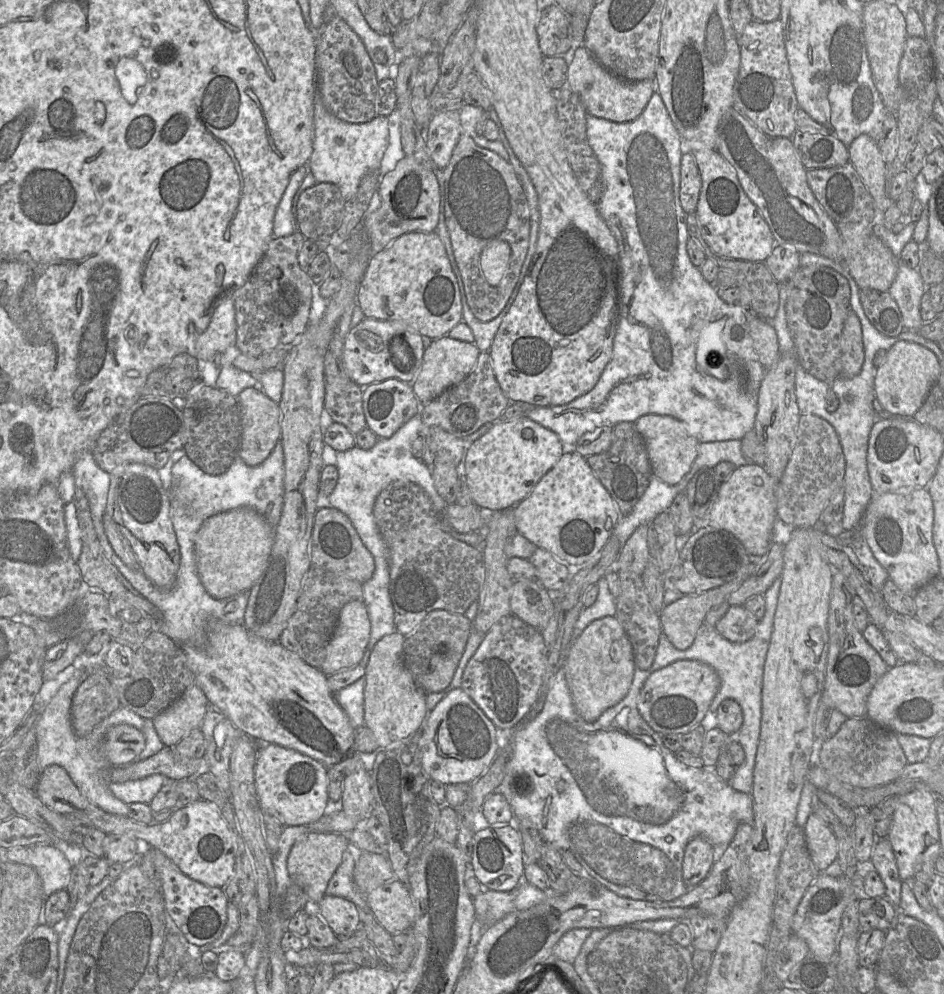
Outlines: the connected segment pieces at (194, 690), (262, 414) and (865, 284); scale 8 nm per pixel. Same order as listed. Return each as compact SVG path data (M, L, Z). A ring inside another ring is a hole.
M194 683L174 703L152 719L153 726L162 743L165 746L174 747L192 729L200 727L209 708L215 709L210 705L201 688Z
M254 387L244 389L237 399L242 419L238 457L255 467L265 461L280 440L279 405Z
M854 222L841 223L837 225L843 239L842 262L844 262L860 289L889 291L889 288L897 275L899 260L894 256L890 248L874 234L872 223L873 222Z

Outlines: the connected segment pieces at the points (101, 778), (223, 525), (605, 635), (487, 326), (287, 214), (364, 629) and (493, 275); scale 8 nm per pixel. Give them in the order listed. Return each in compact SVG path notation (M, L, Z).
M76 669L76 673L58 689L34 725L37 738L37 762L41 771L53 764L63 767L81 794L92 804L108 813L127 817L128 804L117 799L109 790L110 781L106 773L112 766L102 754L102 742L113 726L127 724L142 730L145 721L138 714L120 706L95 726L88 735L77 737L72 728L70 711L73 695L84 678L85 672Z
M238 508L207 518L195 538L198 575L213 598L223 600L247 593L262 575L274 541L274 527L250 508Z
M607 616L591 622L574 639L565 660L566 680L577 713L587 722L594 722L608 708L619 703L628 693L635 672L632 644L615 616Z
M517 283L516 287L513 290L511 297L509 298L506 306L502 310L502 312L494 319L488 322L482 322L478 320L474 314L472 313L466 299L466 294L461 292L461 303L462 303L462 318L463 322L465 322L472 330L475 337L475 345L480 351L489 352L493 339L499 329L499 326L508 313L511 305L517 297L518 291L520 289L519 283Z
M307 163L298 167L290 176L287 187L276 208L273 221L273 236L284 237L294 233L296 221L293 212L293 198L304 177L309 173Z
M351 601L340 611L320 670L330 676L361 662L370 640L370 619L363 601Z
M493 241L481 252L480 263L488 284L497 286L506 271L511 256L510 245L505 241Z

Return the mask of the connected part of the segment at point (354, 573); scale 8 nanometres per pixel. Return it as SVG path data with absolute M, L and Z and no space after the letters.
M321 506L316 511L310 544L310 560L312 567L334 572L360 584L367 582L375 571L374 558L363 544L349 517L332 507Z

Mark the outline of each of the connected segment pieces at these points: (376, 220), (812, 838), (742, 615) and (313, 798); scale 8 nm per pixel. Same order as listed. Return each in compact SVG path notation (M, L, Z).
M409 157L398 161L396 167L382 176L377 193L380 196L379 207L371 212L365 212L361 221L372 249L372 255L388 247L396 238L409 232L435 232L439 221L440 190L435 172L421 166Z
M812 812L803 828L810 857L823 872L838 856L838 838L826 823Z
M733 605L715 627L720 635L730 642L743 643L755 635L759 622L744 605Z
M277 744L264 745L259 748L254 781L261 808L282 826L307 826L324 815L329 800L327 767L305 754Z

